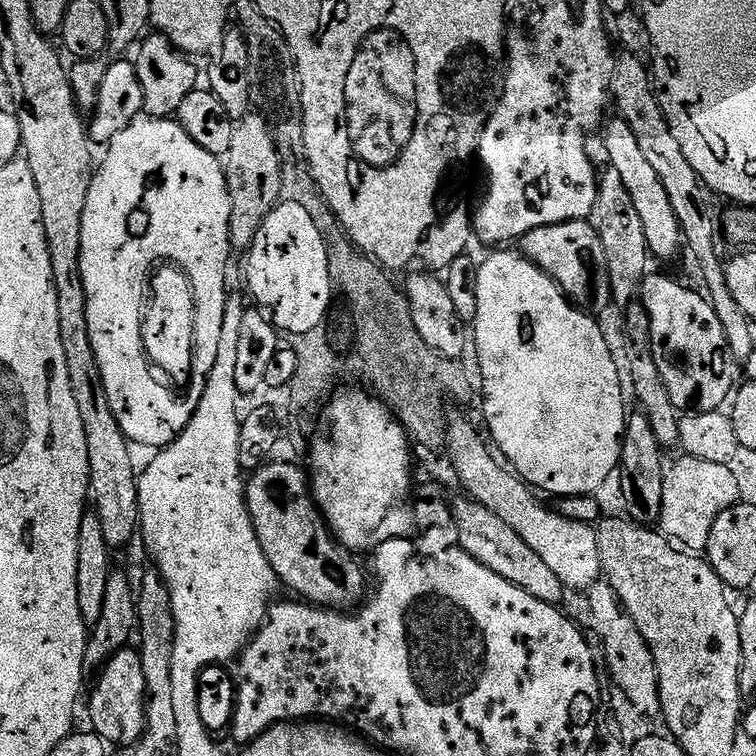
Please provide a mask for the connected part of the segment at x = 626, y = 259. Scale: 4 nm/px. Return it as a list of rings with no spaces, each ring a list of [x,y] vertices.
[[[609,167],[604,176],[599,177],[599,198],[592,211],[590,220],[596,225],[600,241],[604,247],[604,259],[608,262],[608,277],[612,280],[612,295],[615,303],[632,304],[641,299],[646,277],[649,275],[648,260],[650,253],[646,242],[646,230],[642,226],[642,217],[634,206],[634,198],[622,180],[618,170]]]

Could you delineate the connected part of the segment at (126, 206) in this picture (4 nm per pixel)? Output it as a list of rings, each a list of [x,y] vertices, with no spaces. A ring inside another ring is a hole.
[[[147,114],[141,115],[134,122],[130,122],[130,126],[126,126],[126,130],[122,130],[118,134],[114,134],[114,138],[107,141],[106,148],[108,148],[108,153],[104,156],[104,161],[99,161],[98,167],[95,169],[92,185],[90,190],[86,194],[86,206],[82,210],[82,246],[80,247],[80,274],[78,277],[79,283],[83,285],[84,293],[86,294],[86,322],[88,323],[88,333],[92,339],[92,345],[96,351],[96,361],[100,367],[100,379],[102,381],[102,387],[104,389],[104,395],[108,397],[108,405],[111,406],[112,412],[116,415],[116,421],[120,424],[120,429],[124,432],[125,436],[129,437],[133,445],[145,444],[146,447],[152,448],[151,450],[163,450],[168,447],[172,441],[177,440],[182,434],[182,430],[187,426],[187,424],[192,421],[192,414],[195,412],[196,407],[192,404],[177,403],[177,400],[173,399],[169,391],[165,391],[164,388],[160,388],[159,384],[152,384],[152,376],[148,376],[148,368],[144,368],[144,356],[140,356],[140,332],[136,332],[136,319],[138,319],[138,309],[142,308],[142,316],[144,316],[144,326],[146,326],[146,342],[148,342],[148,352],[150,352],[150,358],[166,368],[168,372],[172,372],[178,380],[197,380],[196,388],[172,388],[171,392],[195,392],[198,394],[203,394],[208,385],[208,379],[210,374],[214,370],[216,365],[216,359],[218,358],[218,345],[222,342],[222,318],[226,314],[226,302],[228,301],[230,295],[230,289],[228,289],[228,255],[233,255],[234,249],[232,246],[232,239],[230,238],[230,194],[228,193],[228,179],[224,177],[224,166],[221,157],[215,156],[215,154],[206,151],[202,146],[198,144],[183,129],[179,121],[176,118],[165,118],[162,116],[150,116]],[[157,256],[162,256],[160,260],[156,260],[156,266],[160,264],[160,270],[156,272],[162,272],[158,278],[144,278],[145,268],[151,264],[151,261],[156,259]]]

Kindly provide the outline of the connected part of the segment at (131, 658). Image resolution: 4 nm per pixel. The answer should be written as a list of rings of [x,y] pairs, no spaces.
[[[129,646],[116,652],[99,673],[100,681],[92,692],[88,712],[92,715],[91,727],[109,745],[132,746],[144,735],[146,727],[146,697],[148,683],[142,670],[142,658],[135,647]]]

